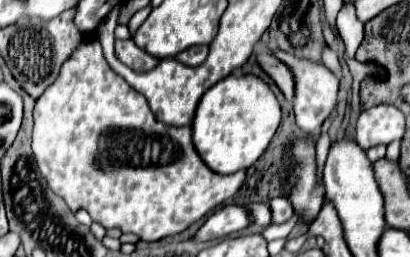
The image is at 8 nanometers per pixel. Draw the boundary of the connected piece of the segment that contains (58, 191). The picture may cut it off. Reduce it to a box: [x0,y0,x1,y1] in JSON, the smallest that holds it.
[33,41,245,241]

